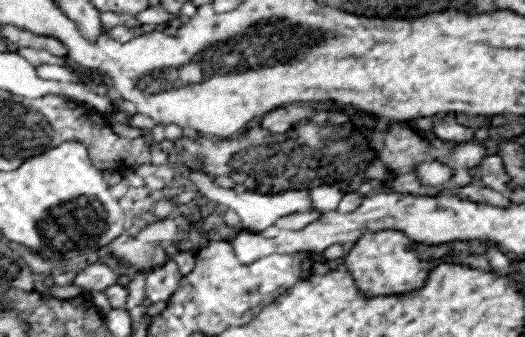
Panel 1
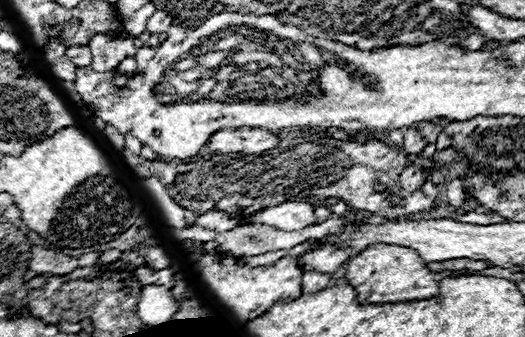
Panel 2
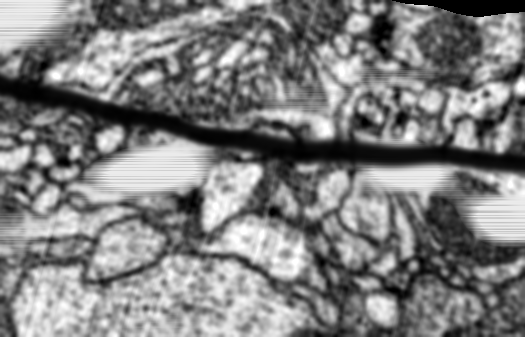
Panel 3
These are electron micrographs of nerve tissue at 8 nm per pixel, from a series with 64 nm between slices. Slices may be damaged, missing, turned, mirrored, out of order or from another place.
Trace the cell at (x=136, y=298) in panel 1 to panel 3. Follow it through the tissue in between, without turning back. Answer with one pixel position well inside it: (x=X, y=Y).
(x=371, y=212)

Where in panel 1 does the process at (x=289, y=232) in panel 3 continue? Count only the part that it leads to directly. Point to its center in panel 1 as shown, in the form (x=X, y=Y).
(x=216, y=296)

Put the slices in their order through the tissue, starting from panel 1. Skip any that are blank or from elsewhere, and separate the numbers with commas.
1, 2, 3

